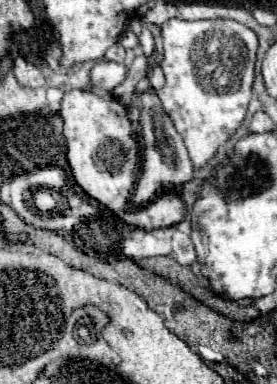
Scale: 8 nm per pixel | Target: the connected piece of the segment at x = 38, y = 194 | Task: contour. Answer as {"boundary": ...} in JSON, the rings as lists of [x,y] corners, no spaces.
{"boundary":[[[36,189],[32,193],[32,205],[42,213],[42,215],[50,215],[54,211],[59,210],[63,206],[63,200],[51,198],[51,191],[48,189]]]}

